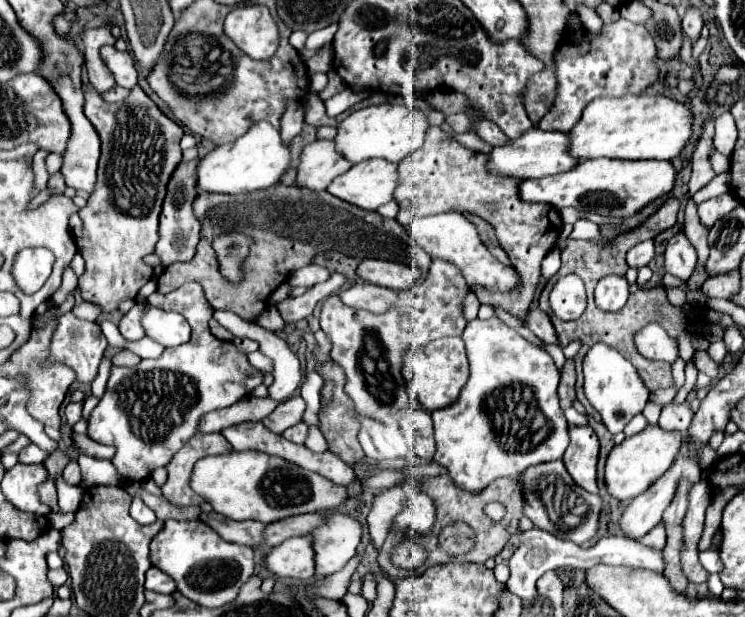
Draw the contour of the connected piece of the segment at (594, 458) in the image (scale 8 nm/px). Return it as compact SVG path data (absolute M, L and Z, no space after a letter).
M570 425L570 445L564 453L564 465L572 479L588 493L598 493L596 463L598 463L598 437L590 425Z

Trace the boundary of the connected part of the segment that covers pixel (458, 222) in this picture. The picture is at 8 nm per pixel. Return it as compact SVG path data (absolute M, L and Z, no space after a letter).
M446 211L446 213L438 213L438 215L420 217L412 225L412 233L414 233L418 245L422 245L432 257L440 257L444 261L458 265L462 269L462 275L466 277L468 285L482 285L488 291L508 293L514 287L518 287L518 283L520 283L518 275L512 267L502 265L496 257L492 257L492 253L486 249L486 245L478 237L476 227L462 213Z

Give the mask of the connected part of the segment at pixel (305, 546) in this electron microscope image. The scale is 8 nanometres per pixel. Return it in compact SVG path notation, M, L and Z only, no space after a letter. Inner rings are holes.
M292 537L286 543L270 549L264 555L264 567L278 579L310 579L314 575L314 549L312 537Z

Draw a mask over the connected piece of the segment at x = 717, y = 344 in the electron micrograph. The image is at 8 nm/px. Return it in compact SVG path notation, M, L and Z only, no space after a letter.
M714 341L714 343L710 343L710 347L708 347L708 353L710 353L710 357L714 359L714 361L718 361L718 363L722 363L722 359L726 357L726 345L722 343L722 341Z

